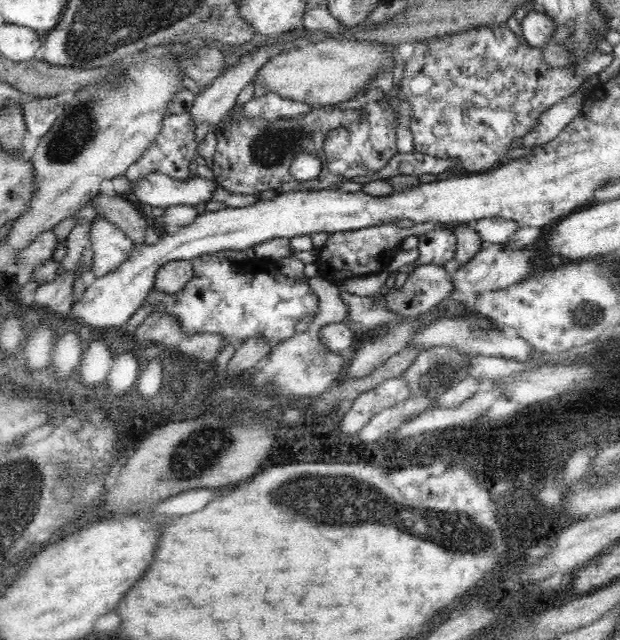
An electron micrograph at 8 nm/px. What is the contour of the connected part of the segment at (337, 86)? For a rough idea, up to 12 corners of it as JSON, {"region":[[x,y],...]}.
{"region":[[333,37],[269,58],[251,83],[314,108],[395,66],[383,43]]}

